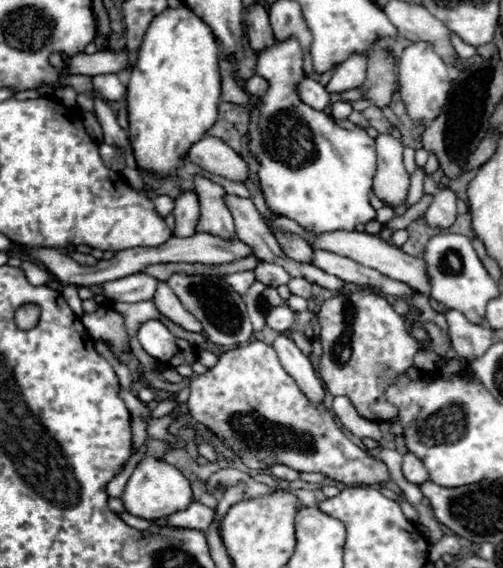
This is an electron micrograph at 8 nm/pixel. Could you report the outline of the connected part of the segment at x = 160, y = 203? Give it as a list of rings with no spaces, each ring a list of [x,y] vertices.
[[[160,195],[154,199],[154,207],[156,207],[156,213],[166,219],[172,211],[174,211],[174,199],[170,199],[168,195]]]

